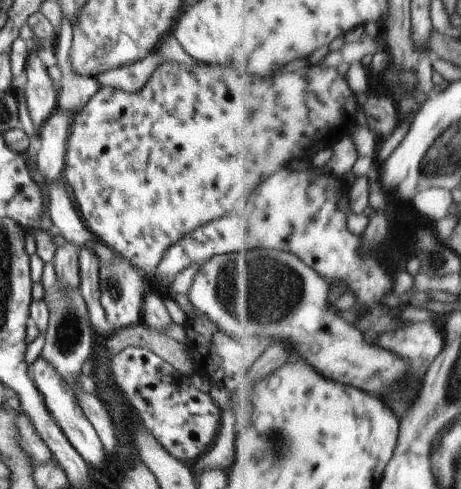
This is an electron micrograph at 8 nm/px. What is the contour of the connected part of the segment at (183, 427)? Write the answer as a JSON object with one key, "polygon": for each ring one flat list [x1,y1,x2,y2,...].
{"polygon":[[128,346,115,354,112,361,110,371,116,385,136,409,138,417,154,439,179,462,200,457,211,445,219,428,221,411,213,399,198,391,189,382,188,376,179,374,149,349]]}

